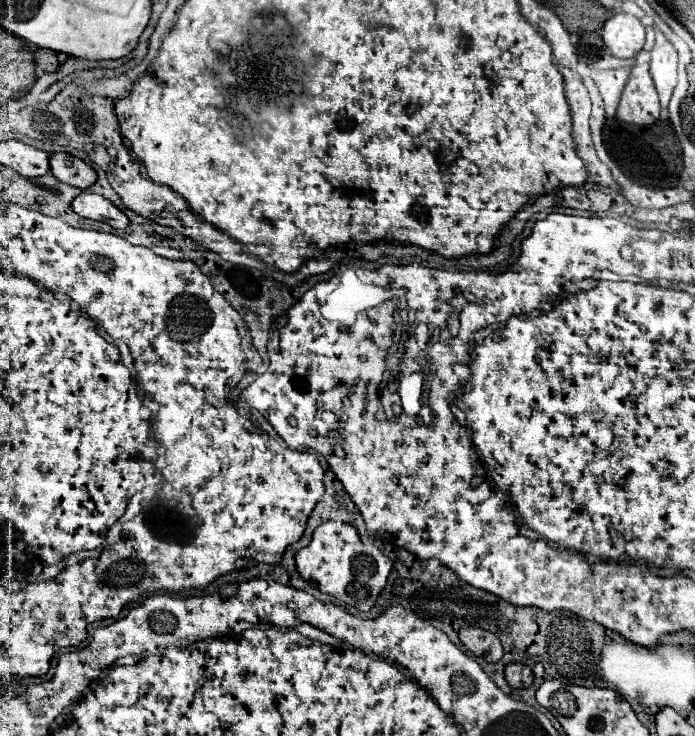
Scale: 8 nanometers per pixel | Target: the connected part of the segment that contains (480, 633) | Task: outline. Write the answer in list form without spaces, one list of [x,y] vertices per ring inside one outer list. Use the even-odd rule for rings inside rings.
[[[462,627],[460,629],[460,641],[462,645],[472,651],[476,657],[482,657],[486,661],[500,661],[502,659],[502,645],[500,645],[500,639],[494,635],[494,633],[488,633],[486,629],[480,629],[480,627]]]

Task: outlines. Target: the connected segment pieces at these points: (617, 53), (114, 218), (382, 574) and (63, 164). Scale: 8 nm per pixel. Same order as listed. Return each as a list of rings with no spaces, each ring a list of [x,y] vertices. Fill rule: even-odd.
[[[616,13],[604,23],[602,39],[614,57],[630,59],[644,47],[644,25],[632,15]]]
[[[80,193],[72,201],[72,209],[80,217],[94,219],[94,221],[104,221],[114,229],[126,229],[128,223],[130,223],[128,217],[116,205],[112,205],[102,195],[94,195],[94,193]]]
[[[328,521],[316,527],[310,545],[296,553],[296,567],[306,581],[314,581],[322,593],[336,597],[342,605],[356,607],[358,611],[370,611],[386,585],[392,561],[378,547],[364,545],[352,525]]]
[[[54,153],[50,157],[50,171],[58,181],[78,189],[88,189],[96,183],[96,171],[68,153]]]

